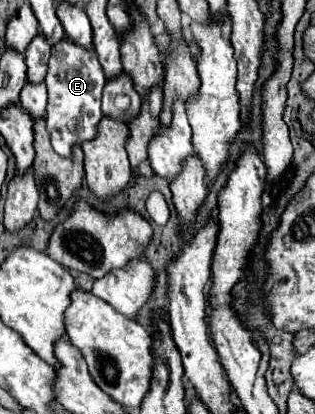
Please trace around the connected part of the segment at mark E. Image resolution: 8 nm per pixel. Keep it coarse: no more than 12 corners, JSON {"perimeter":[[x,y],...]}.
{"perimeter":[[63,41],[45,77],[47,131],[61,157],[95,139],[105,75]]}

